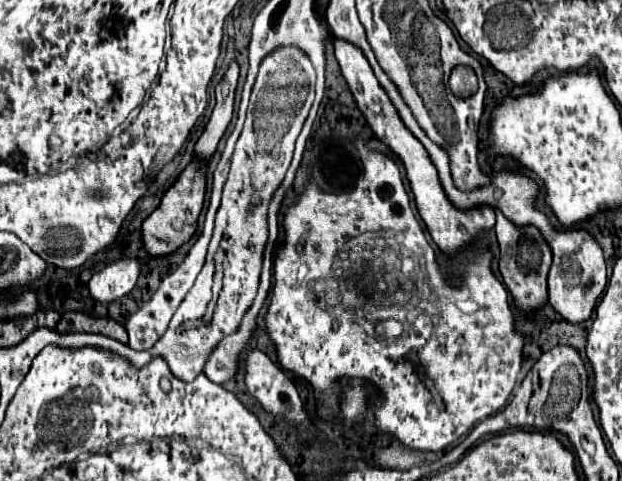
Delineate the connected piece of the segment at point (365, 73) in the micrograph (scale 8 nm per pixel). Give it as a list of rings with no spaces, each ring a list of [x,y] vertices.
[[[332,39],[332,43],[334,43],[334,49],[336,49],[336,59],[340,63],[342,75],[346,79],[350,91],[354,93],[358,109],[364,113],[364,117],[370,123],[374,135],[382,143],[386,143],[402,159],[404,167],[406,167],[406,177],[410,181],[410,187],[412,187],[412,193],[414,193],[414,199],[416,199],[418,213],[424,219],[434,243],[444,253],[454,253],[458,249],[462,249],[464,245],[468,245],[482,231],[492,229],[494,227],[494,209],[490,205],[484,203],[482,207],[472,207],[470,211],[460,211],[458,207],[454,207],[454,203],[450,203],[450,199],[446,199],[446,193],[442,189],[438,171],[436,171],[434,163],[430,161],[430,155],[426,153],[424,145],[402,123],[396,107],[390,103],[390,97],[386,97],[386,91],[382,91],[382,85],[378,83],[370,63],[366,63],[366,57],[362,55],[362,49],[354,47],[354,43],[346,43],[342,39]]]

